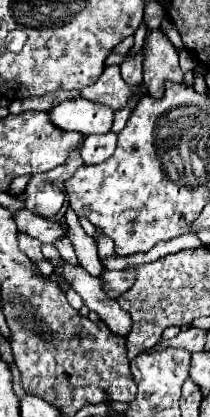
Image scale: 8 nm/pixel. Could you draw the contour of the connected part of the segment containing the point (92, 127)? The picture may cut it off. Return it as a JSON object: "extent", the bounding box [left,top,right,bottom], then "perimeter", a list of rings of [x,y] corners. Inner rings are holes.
{"extent":[50,97,114,135],"perimeter":[[[84,97],[60,103],[50,111],[52,123],[64,131],[78,131],[84,135],[100,135],[112,129],[114,111],[102,103]]]}

